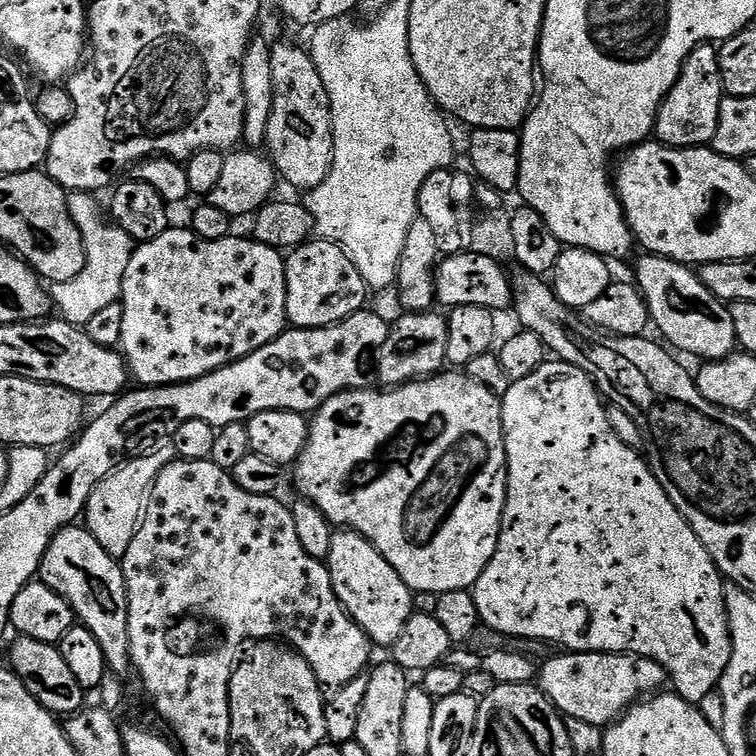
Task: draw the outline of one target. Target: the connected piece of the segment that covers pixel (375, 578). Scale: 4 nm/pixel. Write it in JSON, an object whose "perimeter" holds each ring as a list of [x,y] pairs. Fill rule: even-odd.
{"perimeter":[[[351,530],[333,531],[326,563],[340,605],[373,645],[390,646],[398,642],[398,634],[402,634],[414,611],[414,593],[406,586],[406,582],[402,582],[402,578],[398,578],[394,566],[382,558],[379,550],[362,533]]]}

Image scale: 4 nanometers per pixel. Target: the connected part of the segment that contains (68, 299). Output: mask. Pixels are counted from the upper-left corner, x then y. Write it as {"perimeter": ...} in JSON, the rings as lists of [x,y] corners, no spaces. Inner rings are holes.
{"perimeter":[[[87,192],[69,195],[70,218],[82,234],[86,266],[82,274],[70,283],[53,284],[50,288],[50,298],[55,307],[57,304],[59,315],[69,324],[75,324],[77,327],[86,326],[103,307],[119,301],[122,278],[125,277],[126,266],[130,266],[130,258],[134,251],[132,239],[109,223],[105,217],[105,221],[100,217],[100,208],[96,205],[96,200],[95,195]]]}

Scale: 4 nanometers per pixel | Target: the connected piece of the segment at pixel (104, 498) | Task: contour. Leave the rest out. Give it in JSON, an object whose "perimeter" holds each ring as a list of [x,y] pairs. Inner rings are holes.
{"perimeter":[[[165,442],[159,448],[152,449],[149,455],[139,456],[137,460],[121,464],[102,482],[98,482],[94,494],[90,494],[90,502],[84,510],[83,519],[88,532],[94,534],[98,542],[102,542],[106,554],[117,558],[123,558],[126,554],[137,528],[140,527],[152,484],[161,470],[175,459],[176,449],[171,443]]]}

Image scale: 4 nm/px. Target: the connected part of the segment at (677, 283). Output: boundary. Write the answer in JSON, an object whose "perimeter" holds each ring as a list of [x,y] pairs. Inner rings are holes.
{"perimeter":[[[644,254],[641,257],[636,264],[634,284],[648,306],[651,323],[665,336],[663,339],[677,353],[689,352],[692,356],[701,356],[699,359],[704,362],[724,360],[733,355],[738,345],[728,304],[710,294],[689,265],[664,256]]]}

